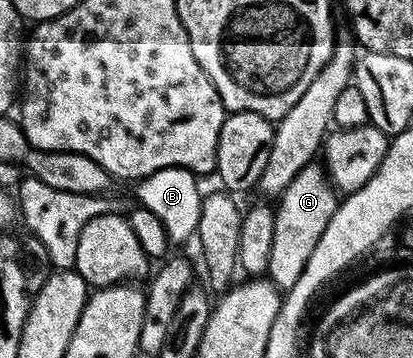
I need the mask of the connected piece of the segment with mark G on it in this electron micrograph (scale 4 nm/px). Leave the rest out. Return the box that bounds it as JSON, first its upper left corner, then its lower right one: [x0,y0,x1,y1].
[266,164,340,291]

